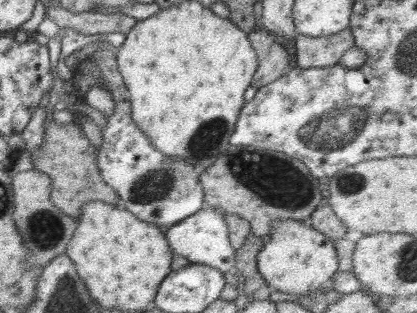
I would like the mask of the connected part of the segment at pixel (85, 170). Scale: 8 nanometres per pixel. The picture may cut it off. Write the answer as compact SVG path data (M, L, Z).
M51 121L43 131L43 142L31 152L31 162L35 170L50 176L52 180L50 199L61 212L78 220L80 208L86 202L101 201L114 205L118 203L118 194L101 178L97 166L97 146L89 142L75 122L63 124Z

